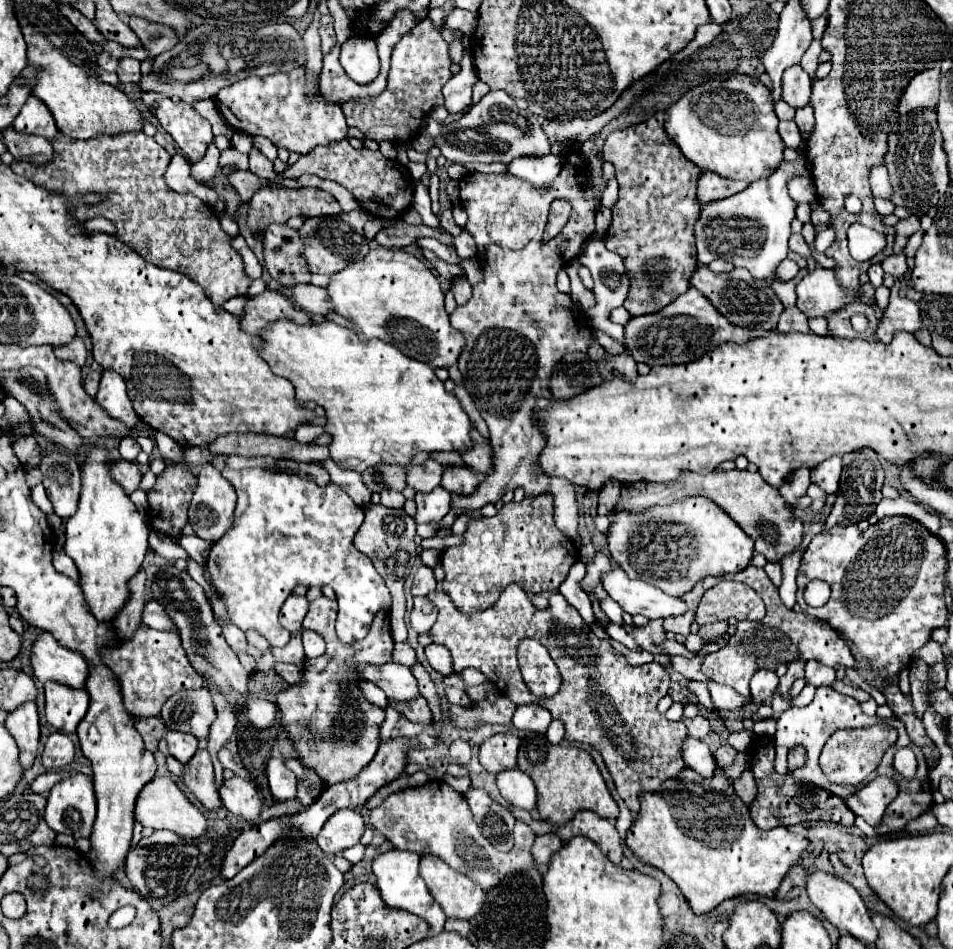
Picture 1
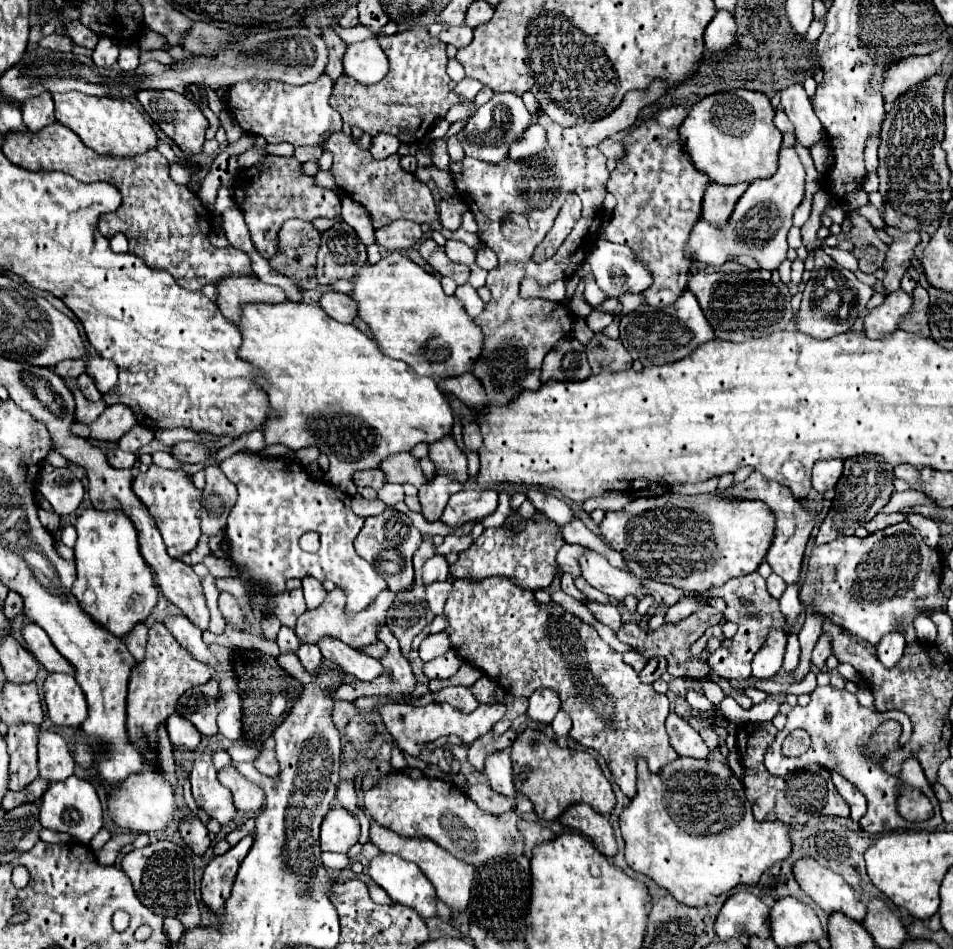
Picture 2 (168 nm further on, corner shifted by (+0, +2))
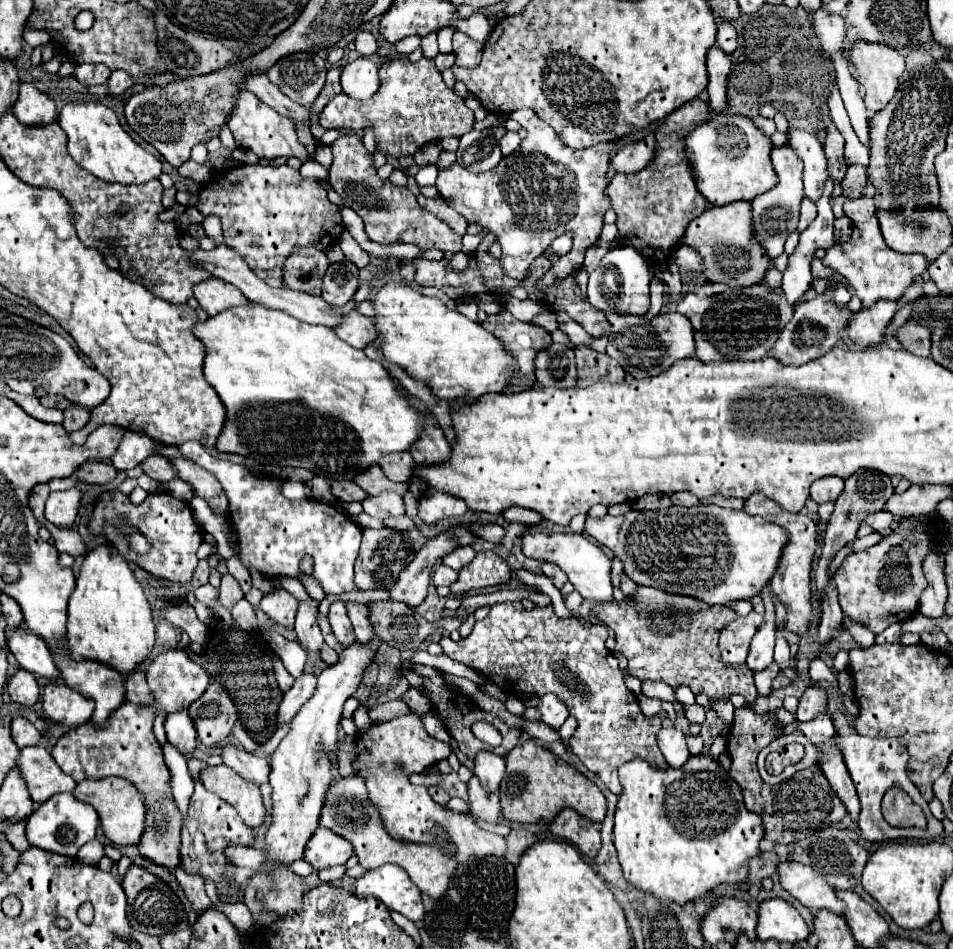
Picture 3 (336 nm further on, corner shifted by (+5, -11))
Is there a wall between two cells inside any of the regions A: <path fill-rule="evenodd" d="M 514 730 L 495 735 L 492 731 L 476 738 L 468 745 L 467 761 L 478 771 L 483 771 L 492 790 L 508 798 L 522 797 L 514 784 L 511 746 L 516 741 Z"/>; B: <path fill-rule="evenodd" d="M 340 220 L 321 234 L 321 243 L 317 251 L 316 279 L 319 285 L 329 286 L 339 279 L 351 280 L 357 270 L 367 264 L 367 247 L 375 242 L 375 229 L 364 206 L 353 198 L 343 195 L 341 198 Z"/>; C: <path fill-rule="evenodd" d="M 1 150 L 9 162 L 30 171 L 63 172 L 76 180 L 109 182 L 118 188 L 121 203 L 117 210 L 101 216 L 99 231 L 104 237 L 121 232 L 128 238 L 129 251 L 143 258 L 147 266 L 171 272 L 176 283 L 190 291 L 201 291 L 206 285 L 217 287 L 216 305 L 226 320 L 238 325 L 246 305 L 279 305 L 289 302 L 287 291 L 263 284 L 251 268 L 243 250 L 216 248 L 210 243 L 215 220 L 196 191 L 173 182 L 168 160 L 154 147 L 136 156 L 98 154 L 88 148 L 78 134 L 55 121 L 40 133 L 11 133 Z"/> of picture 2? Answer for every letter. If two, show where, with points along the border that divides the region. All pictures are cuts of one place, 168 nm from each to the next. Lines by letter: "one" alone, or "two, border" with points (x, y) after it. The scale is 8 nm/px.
A: two, border (510, 749), (501, 749), (498, 752), (490, 753), (484, 761), (483, 770)
B: two, border (340, 219), (348, 224), (367, 246)
C: two, border (252, 273), (231, 273), (217, 287)

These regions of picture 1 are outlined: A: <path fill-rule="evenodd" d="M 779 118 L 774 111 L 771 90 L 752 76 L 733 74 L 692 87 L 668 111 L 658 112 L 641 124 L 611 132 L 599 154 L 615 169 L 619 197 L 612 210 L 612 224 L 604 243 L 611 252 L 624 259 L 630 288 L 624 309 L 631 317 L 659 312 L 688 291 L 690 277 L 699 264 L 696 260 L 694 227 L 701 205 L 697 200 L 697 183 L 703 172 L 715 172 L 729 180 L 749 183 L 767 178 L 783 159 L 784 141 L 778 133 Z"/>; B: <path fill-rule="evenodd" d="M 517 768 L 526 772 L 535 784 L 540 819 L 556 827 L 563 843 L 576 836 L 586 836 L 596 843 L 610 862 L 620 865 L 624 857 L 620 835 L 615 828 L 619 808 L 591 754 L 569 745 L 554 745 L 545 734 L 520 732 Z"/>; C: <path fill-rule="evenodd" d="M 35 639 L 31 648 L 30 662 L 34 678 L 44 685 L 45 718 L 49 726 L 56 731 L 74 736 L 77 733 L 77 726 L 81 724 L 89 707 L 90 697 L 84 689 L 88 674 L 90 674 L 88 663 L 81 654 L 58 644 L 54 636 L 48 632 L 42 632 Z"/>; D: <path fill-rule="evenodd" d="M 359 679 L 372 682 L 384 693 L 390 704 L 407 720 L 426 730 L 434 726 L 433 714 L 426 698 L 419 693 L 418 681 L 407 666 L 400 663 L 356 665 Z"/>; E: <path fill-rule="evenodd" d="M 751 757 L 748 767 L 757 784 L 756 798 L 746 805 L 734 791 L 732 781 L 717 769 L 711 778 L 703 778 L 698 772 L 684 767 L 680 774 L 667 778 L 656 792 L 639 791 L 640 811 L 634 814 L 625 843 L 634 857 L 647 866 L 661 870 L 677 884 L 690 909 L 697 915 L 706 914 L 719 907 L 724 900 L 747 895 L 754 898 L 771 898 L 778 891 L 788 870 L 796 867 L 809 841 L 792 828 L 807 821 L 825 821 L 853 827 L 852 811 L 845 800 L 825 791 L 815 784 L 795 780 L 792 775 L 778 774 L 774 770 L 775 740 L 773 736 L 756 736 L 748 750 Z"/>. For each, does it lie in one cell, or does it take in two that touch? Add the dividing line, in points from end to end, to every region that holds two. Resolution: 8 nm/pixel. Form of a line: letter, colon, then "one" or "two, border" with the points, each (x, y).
A: two, border (665, 112), (664, 131), (680, 151), (703, 171)
B: two, border (613, 822), (590, 809), (580, 809), (566, 823), (556, 827)
C: two, border (43, 683), (53, 680), (83, 689)
D: two, border (419, 693), (416, 698), (405, 702), (390, 703)
E: two, border (749, 805), (750, 817), (760, 828), (770, 829), (776, 825), (791, 828)

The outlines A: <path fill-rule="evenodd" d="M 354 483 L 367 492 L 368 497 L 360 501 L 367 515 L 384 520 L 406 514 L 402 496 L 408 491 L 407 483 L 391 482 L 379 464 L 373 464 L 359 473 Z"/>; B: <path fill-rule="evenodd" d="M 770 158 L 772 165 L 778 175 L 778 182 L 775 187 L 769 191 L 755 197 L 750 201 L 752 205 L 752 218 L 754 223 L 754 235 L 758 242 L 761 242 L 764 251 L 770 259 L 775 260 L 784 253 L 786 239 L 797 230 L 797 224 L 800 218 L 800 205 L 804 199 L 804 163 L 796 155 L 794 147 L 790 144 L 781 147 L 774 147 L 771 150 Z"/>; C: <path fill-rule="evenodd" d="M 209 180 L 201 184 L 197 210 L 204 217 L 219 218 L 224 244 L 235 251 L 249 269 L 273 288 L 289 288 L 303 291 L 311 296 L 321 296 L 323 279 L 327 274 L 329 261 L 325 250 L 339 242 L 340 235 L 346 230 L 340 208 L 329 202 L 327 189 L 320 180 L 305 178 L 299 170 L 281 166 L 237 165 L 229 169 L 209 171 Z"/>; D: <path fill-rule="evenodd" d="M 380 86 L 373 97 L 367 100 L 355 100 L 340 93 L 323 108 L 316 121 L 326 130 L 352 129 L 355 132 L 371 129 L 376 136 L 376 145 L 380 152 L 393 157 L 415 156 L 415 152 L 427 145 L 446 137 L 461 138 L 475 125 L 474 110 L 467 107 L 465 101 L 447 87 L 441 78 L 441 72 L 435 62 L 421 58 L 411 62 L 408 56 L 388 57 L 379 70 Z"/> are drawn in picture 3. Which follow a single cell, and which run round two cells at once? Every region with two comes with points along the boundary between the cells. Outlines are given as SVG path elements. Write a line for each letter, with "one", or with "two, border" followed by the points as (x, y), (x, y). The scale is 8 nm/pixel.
A: two, border (368, 496), (387, 490), (393, 490), (401, 496)
B: one
C: two, border (323, 252), (315, 246), (305, 246), (296, 249), (283, 262), (283, 281), (286, 286)
D: one

